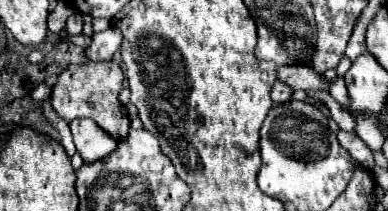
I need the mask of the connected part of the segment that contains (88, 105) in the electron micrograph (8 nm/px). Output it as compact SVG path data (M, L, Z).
M98 61L98 63L84 63L84 65L70 65L66 71L58 75L58 83L52 87L52 107L54 111L66 119L90 117L94 119L108 135L116 141L122 141L130 131L130 117L126 107L120 103L118 95L124 87L124 71L114 61Z

